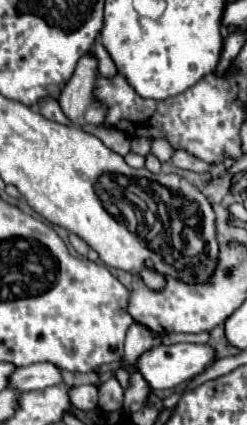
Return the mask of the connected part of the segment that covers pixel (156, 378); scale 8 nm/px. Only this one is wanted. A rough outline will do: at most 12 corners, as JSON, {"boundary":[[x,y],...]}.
{"boundary":[[209,344],[157,346],[137,360],[153,390],[203,374],[217,352]]}

